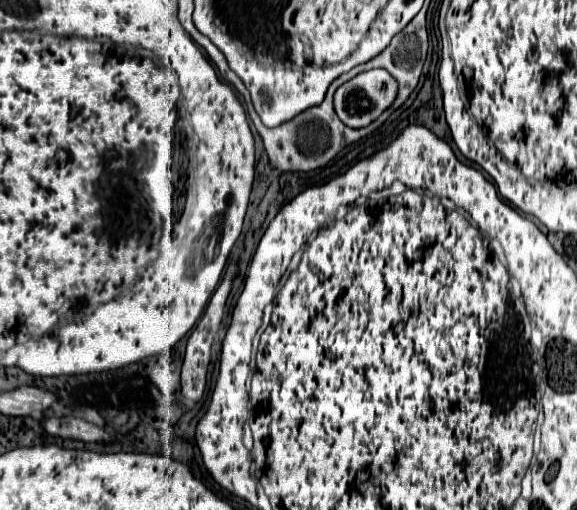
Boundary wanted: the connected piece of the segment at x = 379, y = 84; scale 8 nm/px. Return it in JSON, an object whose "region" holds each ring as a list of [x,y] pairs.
{"region":[[[372,69],[372,71],[356,75],[354,79],[338,87],[334,95],[334,107],[342,123],[358,129],[358,127],[366,127],[372,121],[376,121],[394,103],[396,93],[398,93],[398,81],[394,81],[394,77],[386,69]]]}

